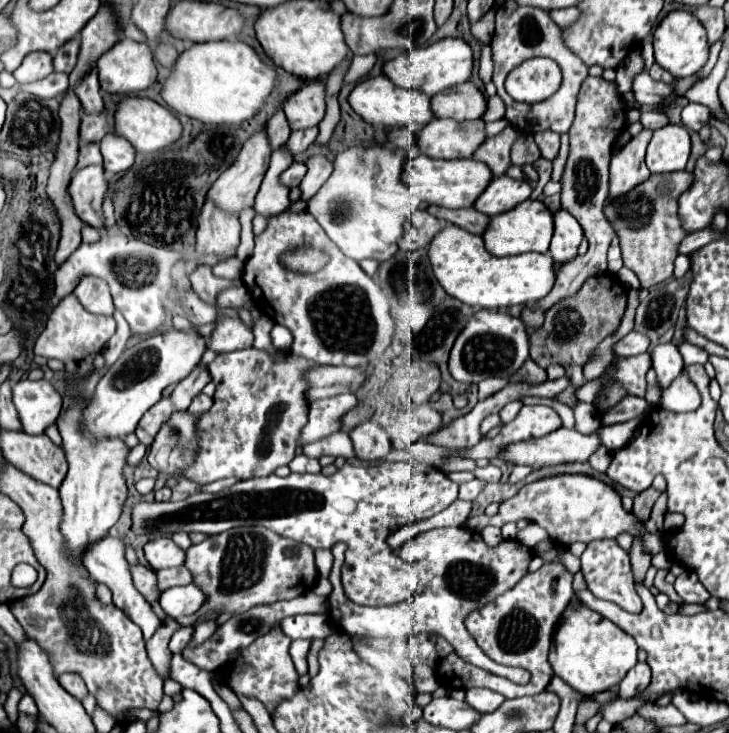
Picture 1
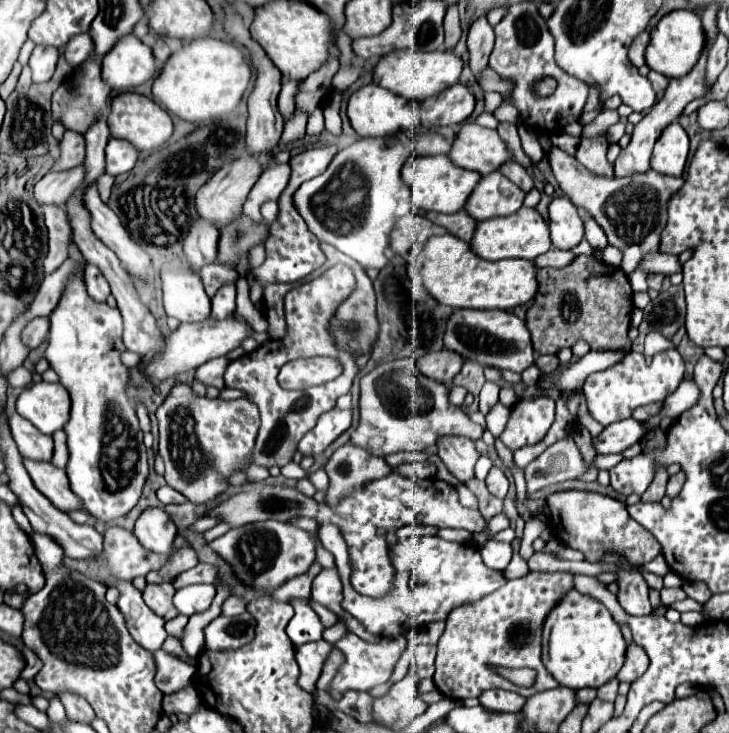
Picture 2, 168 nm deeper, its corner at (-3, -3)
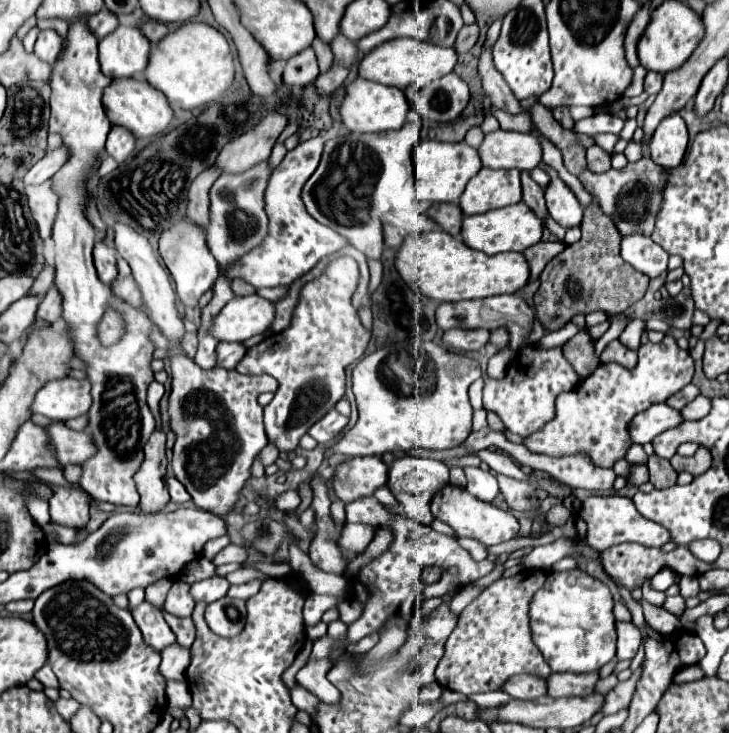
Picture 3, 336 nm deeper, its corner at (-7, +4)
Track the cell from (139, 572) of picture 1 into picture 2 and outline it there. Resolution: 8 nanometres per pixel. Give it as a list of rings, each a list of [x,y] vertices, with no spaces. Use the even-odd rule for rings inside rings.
[[[165,582],[165,584],[147,584],[145,590],[143,590],[143,600],[147,602],[147,606],[161,618],[165,620],[171,620],[177,616],[177,610],[171,602],[175,594],[175,588]]]

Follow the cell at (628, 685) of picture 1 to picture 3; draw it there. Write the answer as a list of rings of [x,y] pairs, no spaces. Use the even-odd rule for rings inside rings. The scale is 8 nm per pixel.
[[[617,621],[617,657],[619,659],[633,659],[639,643],[641,643],[641,633],[633,623]]]

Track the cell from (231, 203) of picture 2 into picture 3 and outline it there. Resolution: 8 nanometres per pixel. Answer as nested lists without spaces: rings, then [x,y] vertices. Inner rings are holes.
[[[269,113],[263,117],[253,129],[241,133],[239,137],[231,139],[219,153],[217,165],[221,171],[241,173],[271,155],[271,149],[277,137],[287,127],[287,117],[281,113]]]

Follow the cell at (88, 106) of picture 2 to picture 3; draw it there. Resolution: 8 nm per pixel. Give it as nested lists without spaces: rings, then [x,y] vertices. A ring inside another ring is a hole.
[[[85,17],[83,21],[69,25],[65,47],[53,67],[49,81],[53,89],[49,133],[61,135],[61,141],[69,151],[65,165],[51,179],[55,193],[59,193],[59,211],[51,235],[55,243],[55,287],[63,295],[63,319],[67,321],[75,353],[87,363],[87,375],[93,387],[89,433],[95,439],[97,455],[83,463],[81,487],[95,501],[135,507],[139,503],[139,493],[133,475],[143,463],[143,445],[155,429],[155,419],[147,407],[147,387],[153,381],[151,359],[155,345],[151,345],[151,321],[147,315],[115,299],[111,289],[99,281],[91,257],[97,233],[91,229],[87,217],[83,217],[83,181],[87,181],[87,173],[97,173],[105,153],[105,139],[111,131],[111,123],[107,121],[101,105],[101,93],[111,83],[111,79],[101,73],[97,43],[97,37],[91,33],[91,29],[87,29]],[[109,305],[123,311],[127,333],[119,345],[103,347],[97,339],[97,323]]]

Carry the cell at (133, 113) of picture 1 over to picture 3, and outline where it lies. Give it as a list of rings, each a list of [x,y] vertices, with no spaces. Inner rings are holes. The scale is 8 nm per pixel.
[[[139,79],[111,81],[111,85],[103,91],[103,107],[107,109],[107,117],[113,125],[127,127],[131,133],[135,133],[135,137],[153,137],[157,133],[163,133],[173,119],[167,97],[147,81]]]

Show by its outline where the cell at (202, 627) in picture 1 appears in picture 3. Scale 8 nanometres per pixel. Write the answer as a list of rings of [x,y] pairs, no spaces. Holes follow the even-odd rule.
[[[253,579],[253,581],[247,581],[247,583],[241,583],[241,585],[231,585],[229,587],[229,597],[239,597],[239,599],[249,599],[253,597],[255,593],[259,593],[261,589],[261,579]]]

